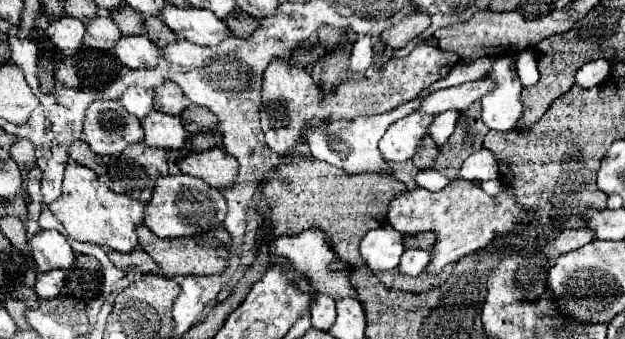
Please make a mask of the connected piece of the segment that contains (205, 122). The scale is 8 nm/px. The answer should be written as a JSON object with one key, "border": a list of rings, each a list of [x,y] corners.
{"border":[[[189,104],[189,106],[179,114],[179,118],[181,118],[181,122],[183,122],[183,126],[185,126],[185,130],[187,130],[189,134],[195,134],[195,132],[205,130],[205,128],[211,128],[211,130],[217,128],[215,116],[213,116],[207,108],[201,108],[201,106]]]}

